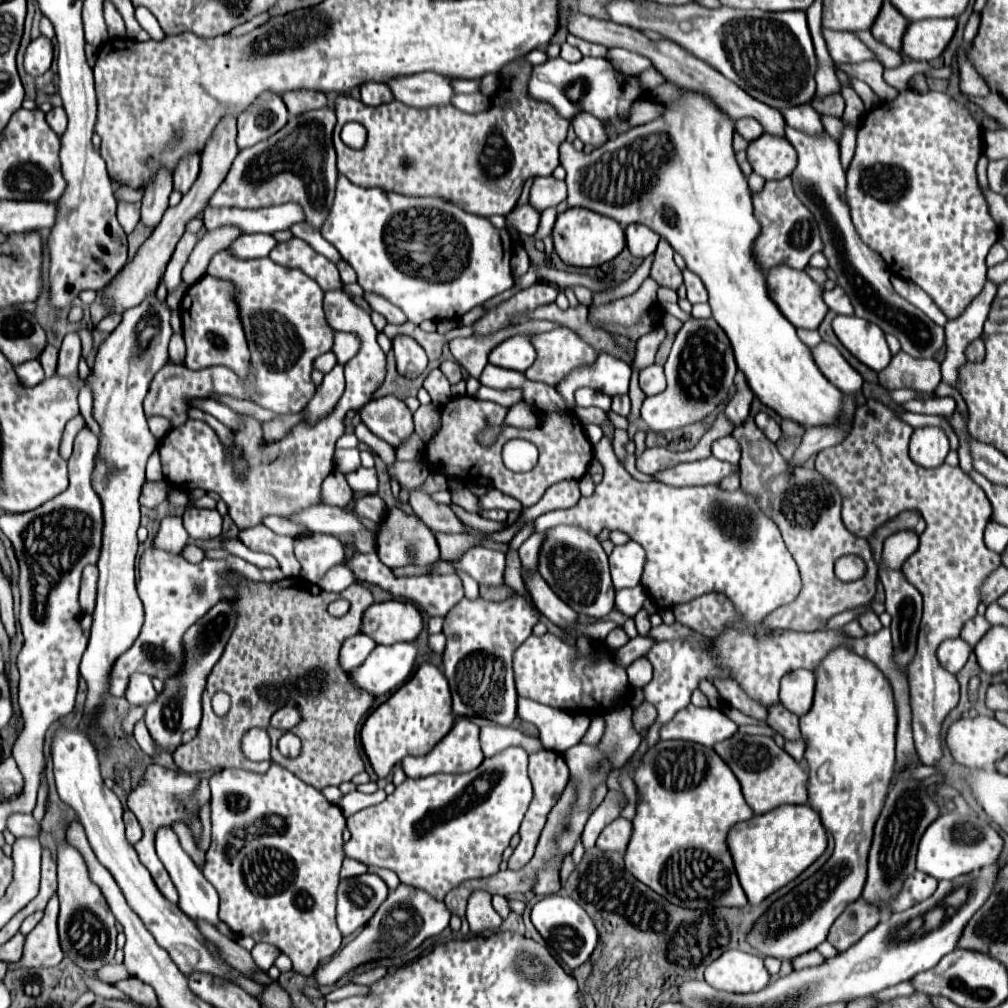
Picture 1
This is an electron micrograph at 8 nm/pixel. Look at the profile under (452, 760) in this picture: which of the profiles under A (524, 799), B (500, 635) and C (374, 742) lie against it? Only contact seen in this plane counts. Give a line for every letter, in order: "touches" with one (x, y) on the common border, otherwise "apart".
A: touches (448, 773)
B: touches (465, 717)
C: touches (432, 747)

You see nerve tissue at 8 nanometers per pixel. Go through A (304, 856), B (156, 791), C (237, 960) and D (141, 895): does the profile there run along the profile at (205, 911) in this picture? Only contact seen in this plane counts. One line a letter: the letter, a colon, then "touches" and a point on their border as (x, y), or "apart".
A: touches (216, 892)
B: touches (163, 864)
C: touches (207, 922)
D: touches (185, 913)

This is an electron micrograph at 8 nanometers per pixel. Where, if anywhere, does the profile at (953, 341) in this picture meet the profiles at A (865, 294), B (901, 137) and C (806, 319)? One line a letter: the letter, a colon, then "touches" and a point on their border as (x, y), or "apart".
A: touches (944, 336)
B: touches (971, 302)
C: apart

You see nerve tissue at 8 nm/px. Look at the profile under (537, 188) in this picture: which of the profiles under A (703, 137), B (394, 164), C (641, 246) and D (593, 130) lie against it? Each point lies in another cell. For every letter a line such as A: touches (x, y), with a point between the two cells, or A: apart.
A: touches (565, 189)
B: touches (542, 175)
C: apart
D: apart

